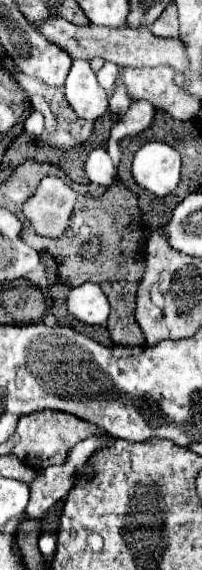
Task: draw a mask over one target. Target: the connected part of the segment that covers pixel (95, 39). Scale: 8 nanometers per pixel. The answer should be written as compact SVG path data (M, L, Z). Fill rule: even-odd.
M48 17L46 21L34 25L34 29L44 35L50 43L64 49L72 59L94 59L102 57L104 61L112 61L120 67L158 67L158 65L170 65L178 73L182 73L182 67L186 67L186 53L182 51L182 43L178 39L162 39L150 33L148 27L144 29L112 29L112 27L98 27L98 25L72 25L70 21L62 17Z

